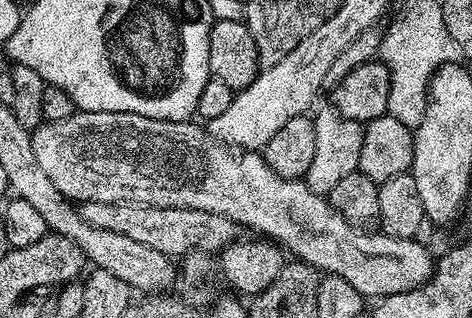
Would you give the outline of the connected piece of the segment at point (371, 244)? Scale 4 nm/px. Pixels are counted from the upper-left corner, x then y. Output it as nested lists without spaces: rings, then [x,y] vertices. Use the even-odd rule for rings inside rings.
[[[76,110],[69,118],[61,118],[61,122],[44,122],[38,128],[31,132],[31,141],[33,142],[33,154],[37,157],[37,166],[49,174],[49,182],[53,182],[55,189],[62,196],[67,197],[72,202],[125,202],[126,204],[144,204],[145,206],[157,206],[158,208],[180,208],[181,210],[209,210],[211,214],[221,214],[228,216],[230,220],[235,221],[236,225],[245,224],[253,228],[254,233],[262,234],[270,238],[277,244],[281,245],[288,253],[291,252],[296,261],[311,265],[312,268],[323,274],[340,276],[345,278],[355,290],[359,291],[364,298],[382,298],[408,292],[414,288],[420,288],[431,278],[431,273],[435,271],[436,261],[431,260],[431,252],[423,244],[418,244],[418,239],[412,238],[393,238],[386,236],[381,230],[375,230],[371,233],[366,227],[350,224],[337,210],[333,210],[330,199],[327,196],[319,196],[303,180],[286,180],[277,175],[266,162],[263,161],[262,155],[255,150],[236,150],[216,140],[212,133],[208,132],[206,127],[200,126],[195,122],[182,120],[181,122],[169,122],[168,120],[158,120],[157,118],[145,118],[141,112],[81,112]]]

